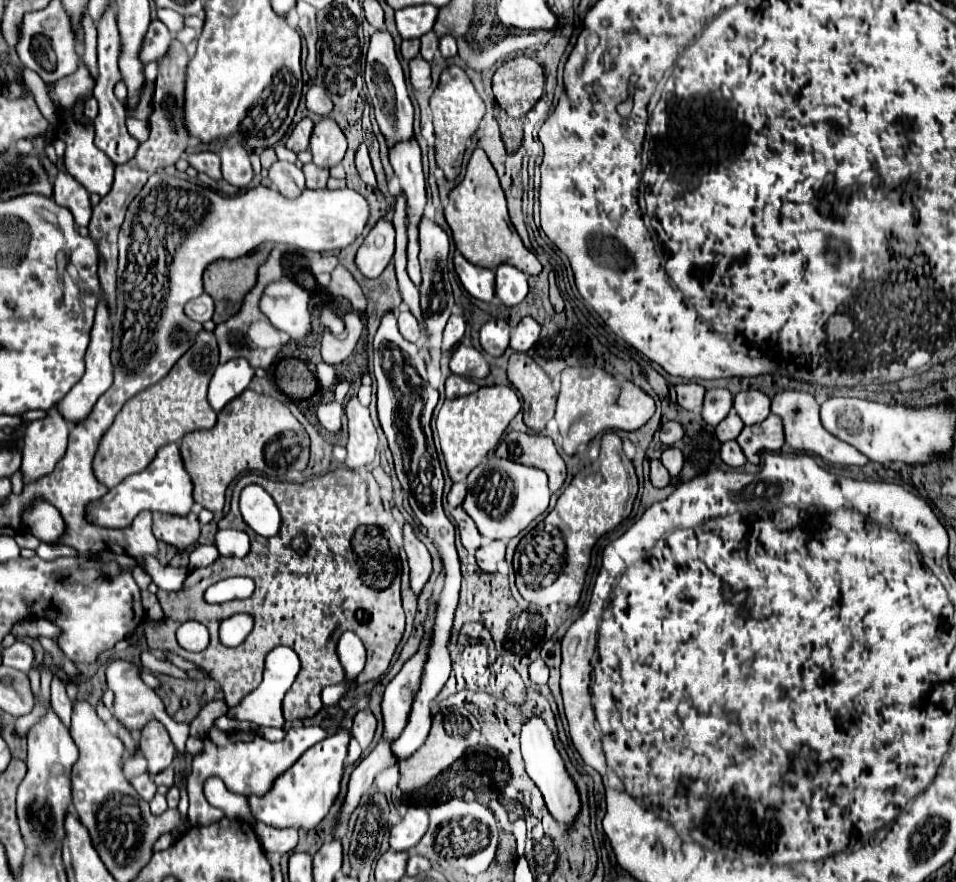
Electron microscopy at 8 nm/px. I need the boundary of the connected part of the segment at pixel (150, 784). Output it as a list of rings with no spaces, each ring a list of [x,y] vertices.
[[[143,773],[143,775],[137,775],[137,777],[133,777],[131,779],[131,785],[133,785],[133,789],[145,799],[145,801],[151,801],[151,797],[155,795],[155,781],[153,781],[153,777],[149,775],[149,773]]]

